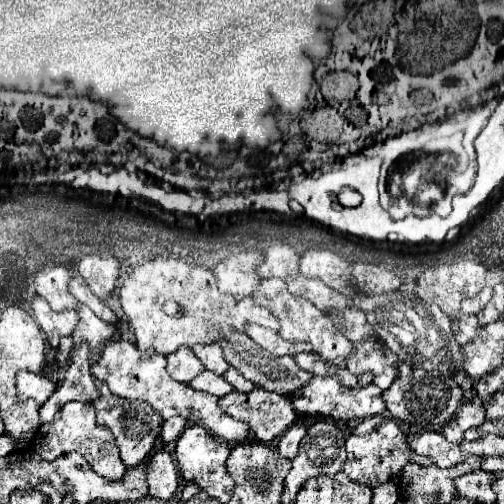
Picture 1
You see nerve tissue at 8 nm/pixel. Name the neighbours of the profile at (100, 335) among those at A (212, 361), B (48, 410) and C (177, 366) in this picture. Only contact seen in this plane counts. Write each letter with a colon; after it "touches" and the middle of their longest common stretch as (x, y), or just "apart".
A: apart
B: touches (87, 344)
C: apart

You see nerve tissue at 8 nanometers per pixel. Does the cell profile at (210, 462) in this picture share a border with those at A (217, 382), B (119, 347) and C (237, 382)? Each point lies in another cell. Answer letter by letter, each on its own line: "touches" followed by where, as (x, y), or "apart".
A: apart
B: touches (210, 433)
C: apart

